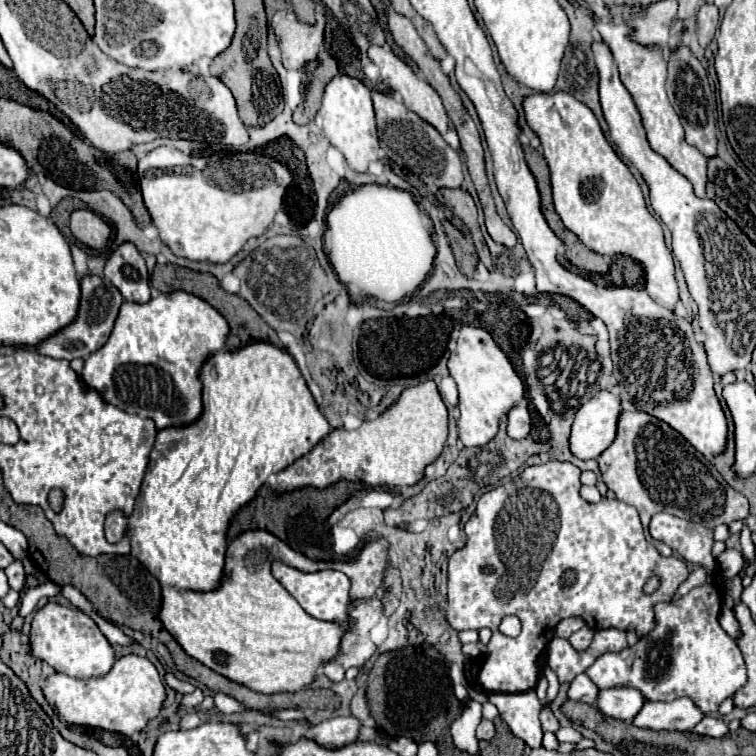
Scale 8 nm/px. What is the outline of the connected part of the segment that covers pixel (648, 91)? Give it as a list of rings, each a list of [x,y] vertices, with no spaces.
[[[600,22],[600,24],[596,24],[596,30],[606,40],[606,44],[610,46],[610,50],[618,62],[620,80],[628,88],[628,92],[632,94],[632,98],[636,102],[636,108],[642,116],[642,124],[644,124],[650,148],[654,152],[658,152],[660,156],[664,156],[674,170],[684,174],[690,180],[696,196],[704,198],[706,196],[706,162],[708,160],[694,146],[686,144],[686,140],[684,140],[684,130],[682,130],[680,118],[674,112],[674,108],[670,106],[668,96],[666,96],[666,88],[664,88],[666,86],[666,64],[664,64],[662,52],[648,50],[648,48],[628,40],[626,38],[626,32],[628,32],[626,24]]]

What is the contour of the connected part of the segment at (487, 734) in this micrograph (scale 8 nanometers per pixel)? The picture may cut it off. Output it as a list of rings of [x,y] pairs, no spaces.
[[[480,720],[480,724],[478,724],[478,728],[476,728],[476,736],[480,738],[480,740],[490,740],[492,736],[494,736],[494,724],[490,722],[490,720]]]

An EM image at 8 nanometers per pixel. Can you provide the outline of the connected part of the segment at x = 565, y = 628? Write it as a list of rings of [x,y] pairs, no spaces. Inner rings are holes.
[[[566,618],[566,620],[562,620],[562,622],[556,626],[556,636],[570,638],[570,634],[574,634],[576,630],[580,630],[582,626],[584,626],[584,620],[582,620],[582,618]]]

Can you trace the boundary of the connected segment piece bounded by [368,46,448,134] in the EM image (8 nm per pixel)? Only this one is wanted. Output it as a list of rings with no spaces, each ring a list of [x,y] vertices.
[[[370,46],[370,48],[368,48],[368,56],[370,56],[370,60],[378,66],[384,84],[390,86],[392,90],[396,90],[396,92],[402,96],[404,104],[406,104],[412,112],[416,112],[422,120],[430,122],[440,134],[444,134],[446,128],[448,128],[448,122],[446,122],[446,110],[444,110],[444,106],[442,106],[442,100],[440,100],[438,92],[436,92],[426,80],[418,78],[418,76],[412,72],[412,68],[410,68],[406,62],[402,62],[390,48]]]

